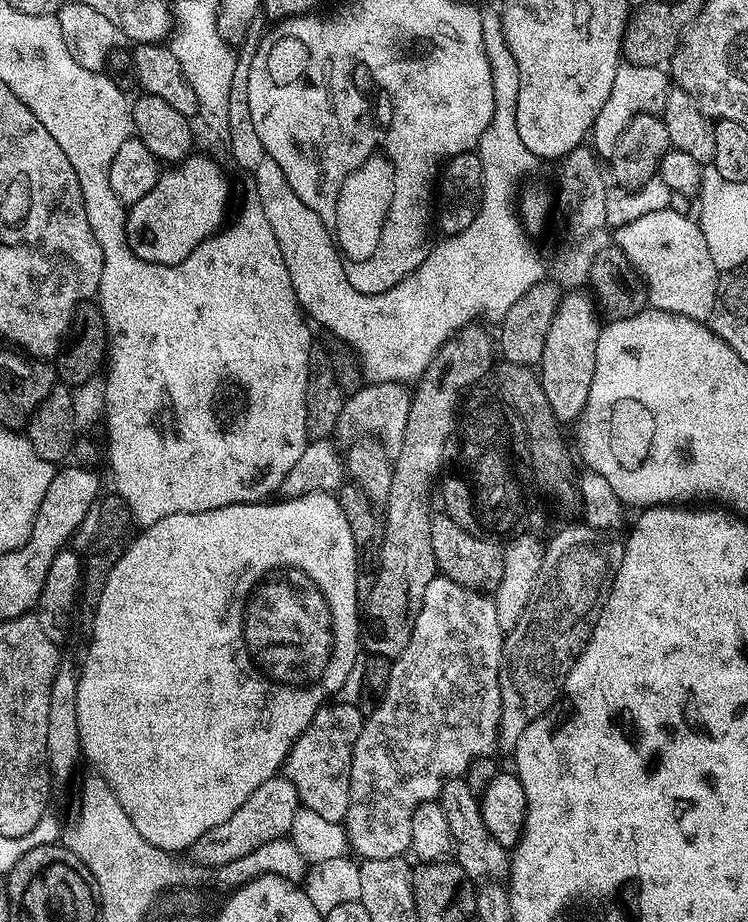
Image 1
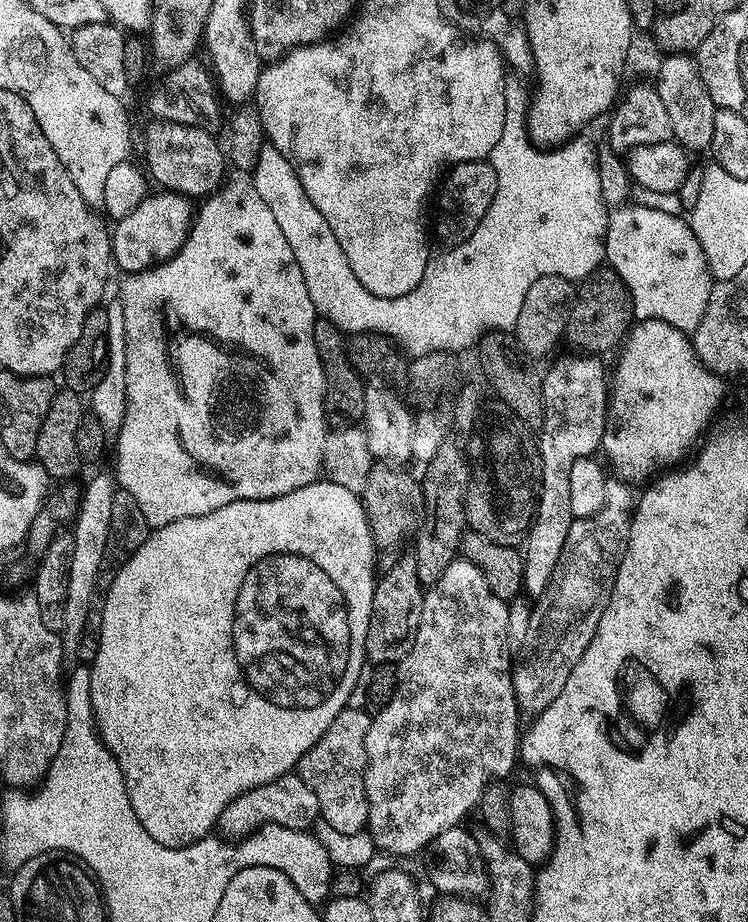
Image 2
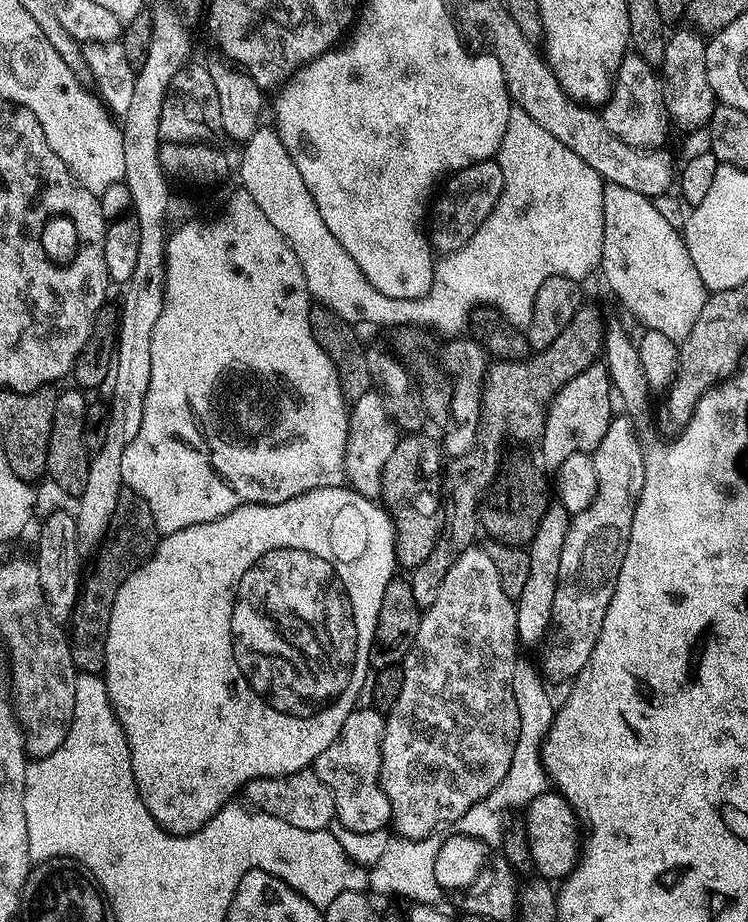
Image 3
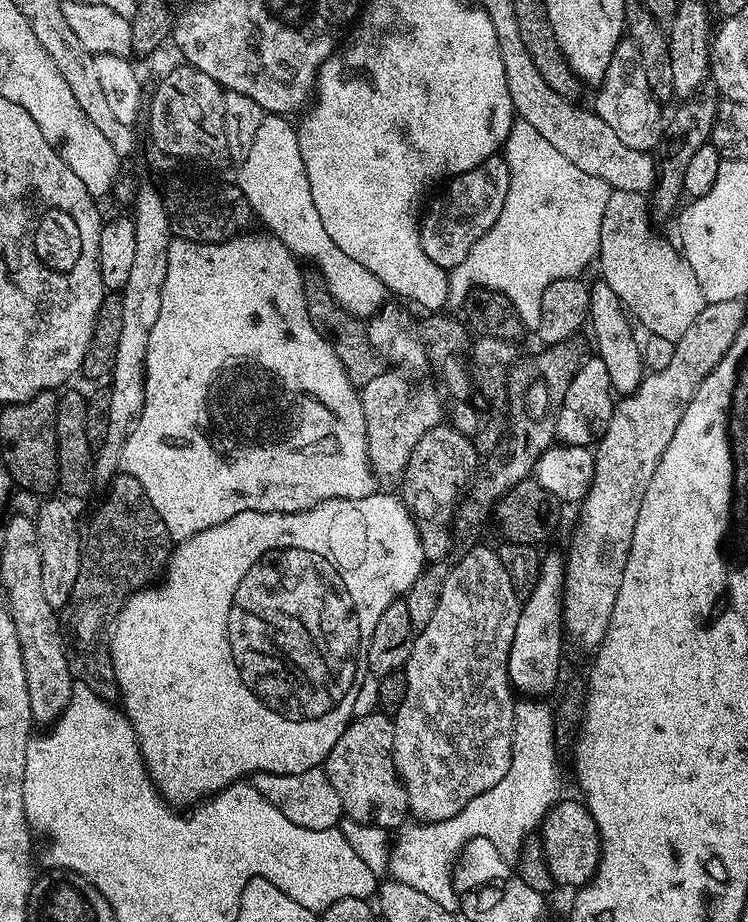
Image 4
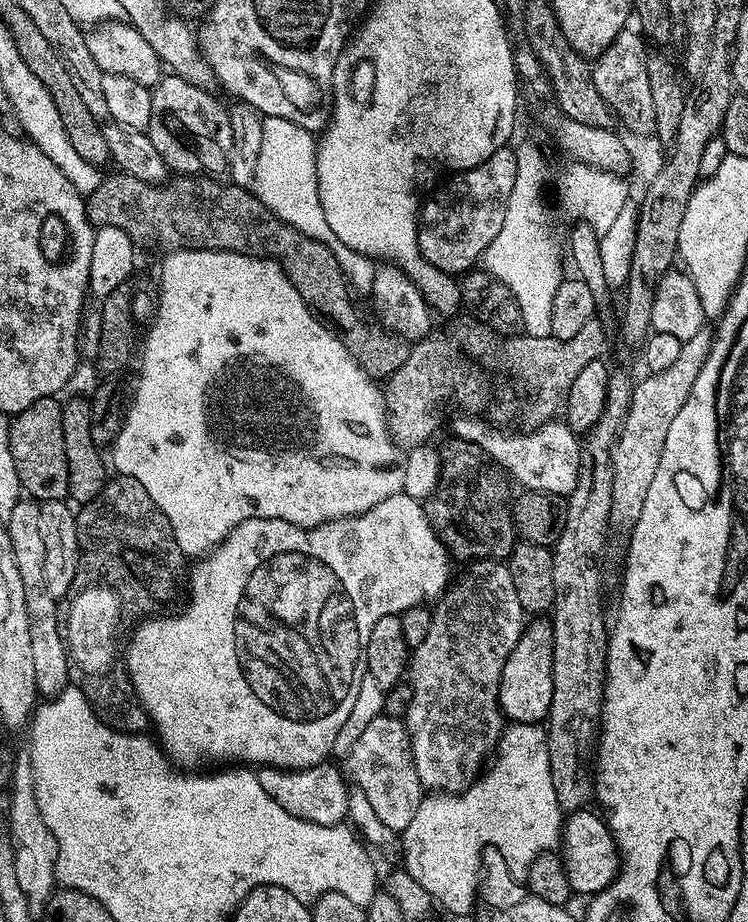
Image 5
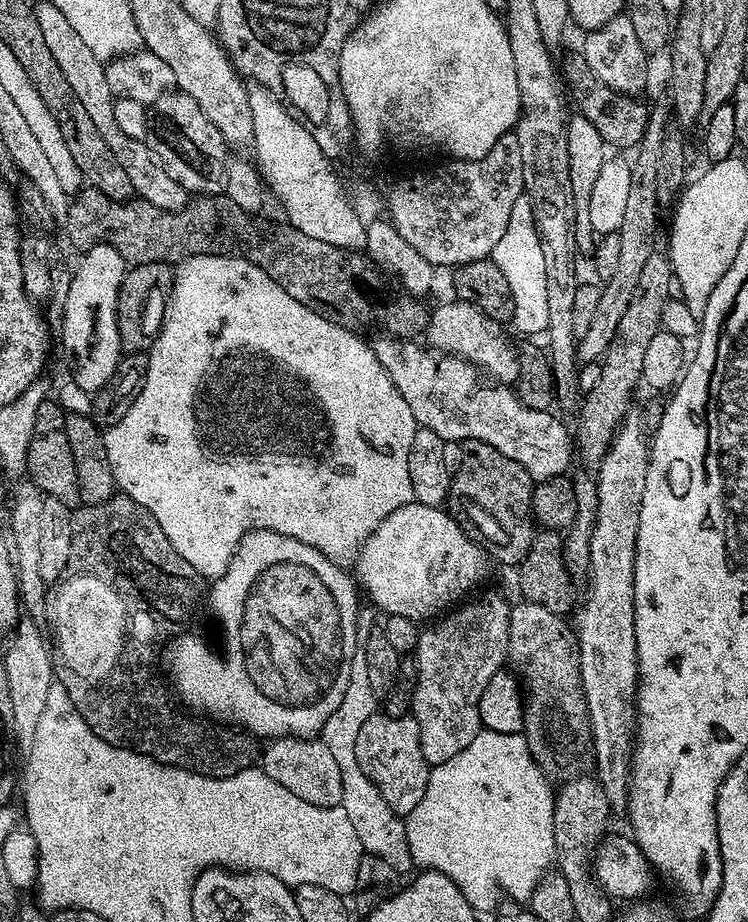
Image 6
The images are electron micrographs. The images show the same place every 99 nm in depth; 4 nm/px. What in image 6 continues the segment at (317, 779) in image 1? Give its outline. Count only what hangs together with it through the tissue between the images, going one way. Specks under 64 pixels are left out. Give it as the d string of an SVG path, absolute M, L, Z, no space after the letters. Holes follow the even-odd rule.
M377 714L366 718L362 730L358 730L354 754L358 758L358 765L381 791L382 798L397 816L408 817L414 806L422 802L428 789L430 765L422 754L420 727L411 714Z

